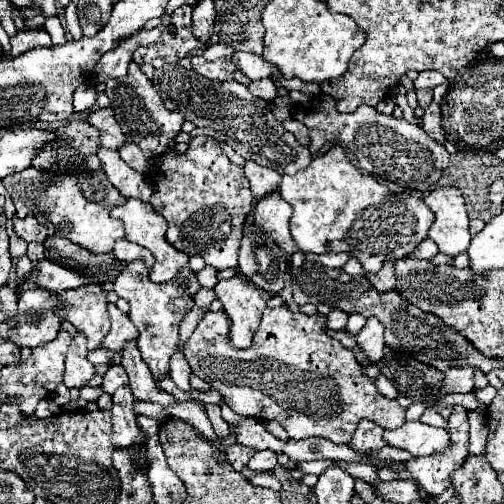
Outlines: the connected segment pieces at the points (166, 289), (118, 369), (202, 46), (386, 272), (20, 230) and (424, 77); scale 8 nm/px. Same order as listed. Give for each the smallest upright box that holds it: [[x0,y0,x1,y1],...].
[[114,260,194,382],[102,364,126,394],[134,4,212,68],[366,258,396,292],[14,214,46,242],[414,72,448,88]]

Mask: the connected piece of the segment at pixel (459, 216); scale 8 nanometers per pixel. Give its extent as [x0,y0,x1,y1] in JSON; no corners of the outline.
[424,186,472,258]

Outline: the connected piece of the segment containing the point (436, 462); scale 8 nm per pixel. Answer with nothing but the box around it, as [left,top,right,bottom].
[406,408,469,494]

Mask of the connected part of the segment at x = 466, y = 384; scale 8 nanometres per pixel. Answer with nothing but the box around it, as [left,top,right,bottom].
[440,366,474,392]

